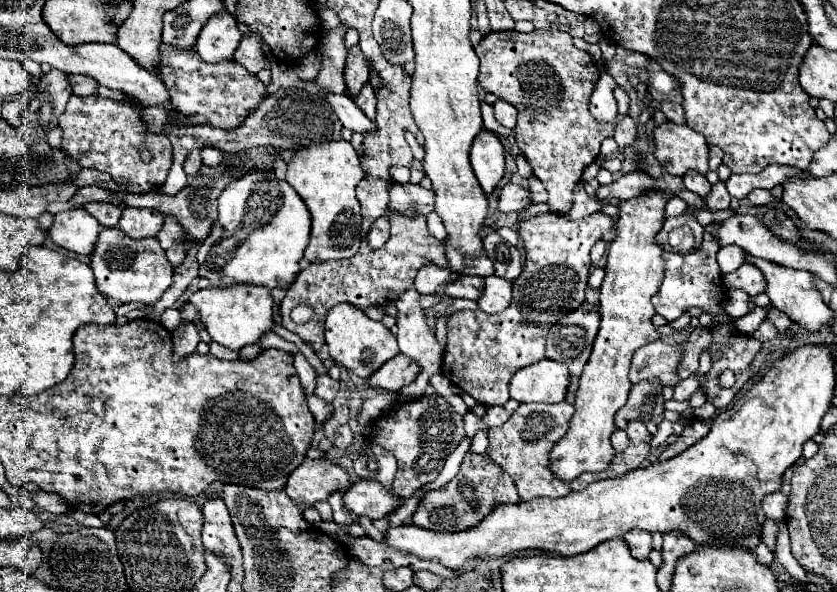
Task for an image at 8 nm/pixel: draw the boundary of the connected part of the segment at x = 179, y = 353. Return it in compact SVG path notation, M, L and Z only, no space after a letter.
M183 321L179 327L173 331L173 349L175 349L175 359L181 359L189 353L195 353L197 343L201 341L197 327L193 321Z

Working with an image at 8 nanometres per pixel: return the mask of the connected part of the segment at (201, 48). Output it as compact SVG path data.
M229 13L213 15L199 33L195 43L195 51L207 63L219 63L233 59L233 53L241 41L241 31L237 29L237 21Z

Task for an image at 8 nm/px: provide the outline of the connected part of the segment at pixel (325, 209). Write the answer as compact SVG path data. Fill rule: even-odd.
M323 141L309 149L295 149L287 163L287 183L301 195L311 211L311 241L305 249L307 261L329 261L353 257L361 243L361 213L355 197L357 183L365 177L357 151L349 141Z

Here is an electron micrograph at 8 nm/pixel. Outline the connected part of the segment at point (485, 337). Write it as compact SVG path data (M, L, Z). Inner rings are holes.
M595 211L579 221L571 221L559 213L539 213L535 217L517 221L517 235L523 241L527 251L527 265L523 273L513 281L513 301L509 309L499 315L487 315L479 311L457 311L447 319L447 351L443 357L441 371L443 375L465 393L469 393L481 405L505 405L509 399L509 379L521 367L533 365L545 357L545 337L549 329L569 311L577 309L585 301L585 289L591 269L589 251L591 247L603 239L607 231L613 227L613 219L603 213Z

